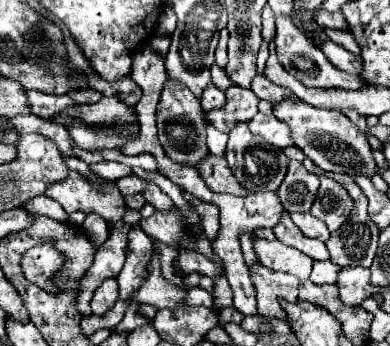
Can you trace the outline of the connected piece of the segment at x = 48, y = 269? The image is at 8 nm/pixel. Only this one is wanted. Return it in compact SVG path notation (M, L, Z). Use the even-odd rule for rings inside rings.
M43 243L23 253L21 269L27 281L35 283L39 289L51 295L57 295L61 289L53 279L63 269L63 263L65 263L65 255L57 247Z

